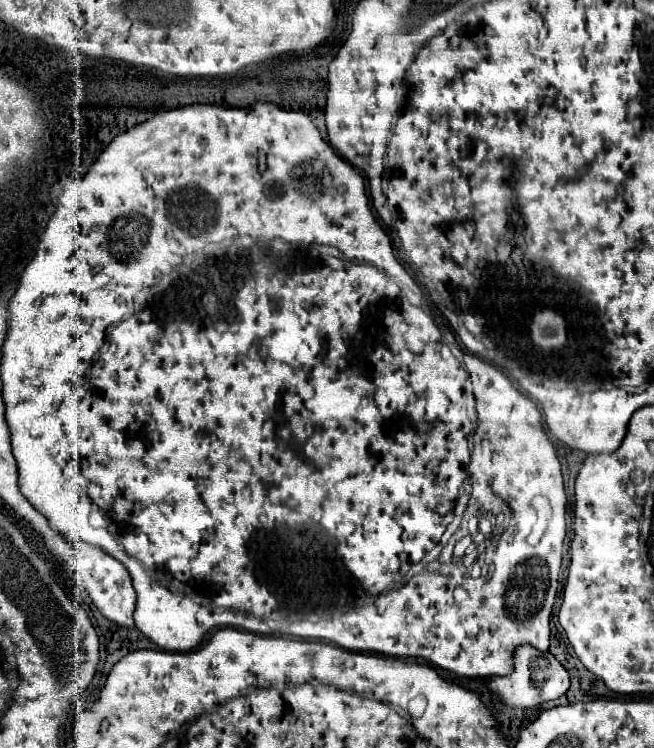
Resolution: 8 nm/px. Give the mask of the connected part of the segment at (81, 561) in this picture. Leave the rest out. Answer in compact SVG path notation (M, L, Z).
M80 543L78 547L74 547L78 553L74 555L72 563L66 565L66 569L70 569L72 579L84 587L90 593L92 603L98 607L98 611L110 619L116 625L122 627L134 627L134 605L136 605L136 591L132 587L132 577L128 573L128 569L112 559L110 555L106 555L102 549L88 545L88 543Z

